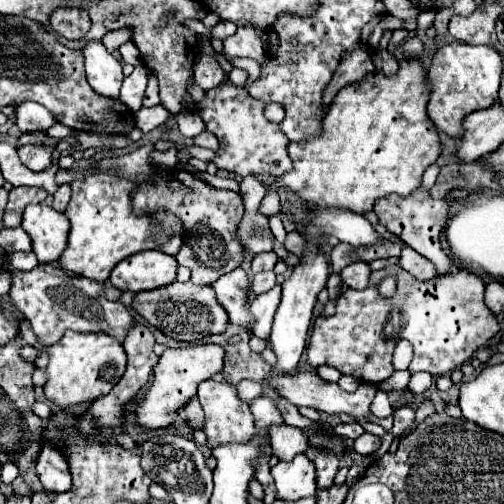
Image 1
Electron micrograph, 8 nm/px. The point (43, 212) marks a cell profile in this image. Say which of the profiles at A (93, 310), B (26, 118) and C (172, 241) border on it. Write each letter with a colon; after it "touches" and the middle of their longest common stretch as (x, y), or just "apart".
A: touches (47, 262)
B: apart
C: touches (66, 236)

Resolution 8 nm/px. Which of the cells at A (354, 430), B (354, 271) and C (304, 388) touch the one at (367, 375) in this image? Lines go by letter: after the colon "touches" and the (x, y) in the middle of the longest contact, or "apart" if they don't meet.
A: apart
B: touches (366, 287)
C: touches (370, 383)

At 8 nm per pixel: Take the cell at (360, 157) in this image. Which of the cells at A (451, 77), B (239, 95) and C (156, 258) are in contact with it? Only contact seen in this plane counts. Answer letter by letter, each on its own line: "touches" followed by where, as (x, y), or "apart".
A: touches (428, 99)
B: touches (290, 161)
C: apart

